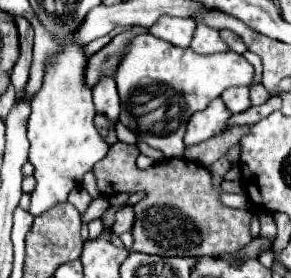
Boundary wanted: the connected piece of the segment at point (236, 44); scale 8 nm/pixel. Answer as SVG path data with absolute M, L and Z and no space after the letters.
M221 30L219 34L221 34L221 38L227 42L227 46L229 46L233 52L237 52L237 54L243 54L243 52L247 50L245 42L243 42L239 36L235 36L231 30Z

